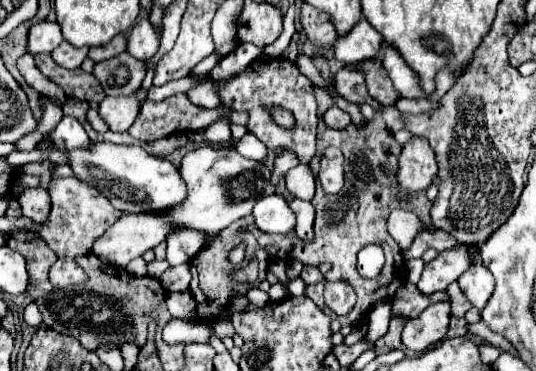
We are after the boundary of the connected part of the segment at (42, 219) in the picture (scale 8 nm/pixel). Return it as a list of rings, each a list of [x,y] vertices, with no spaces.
[[[27,188],[19,196],[23,216],[27,216],[31,222],[35,222],[35,228],[41,228],[47,222],[49,210],[51,210],[51,198],[49,192],[43,188]]]

